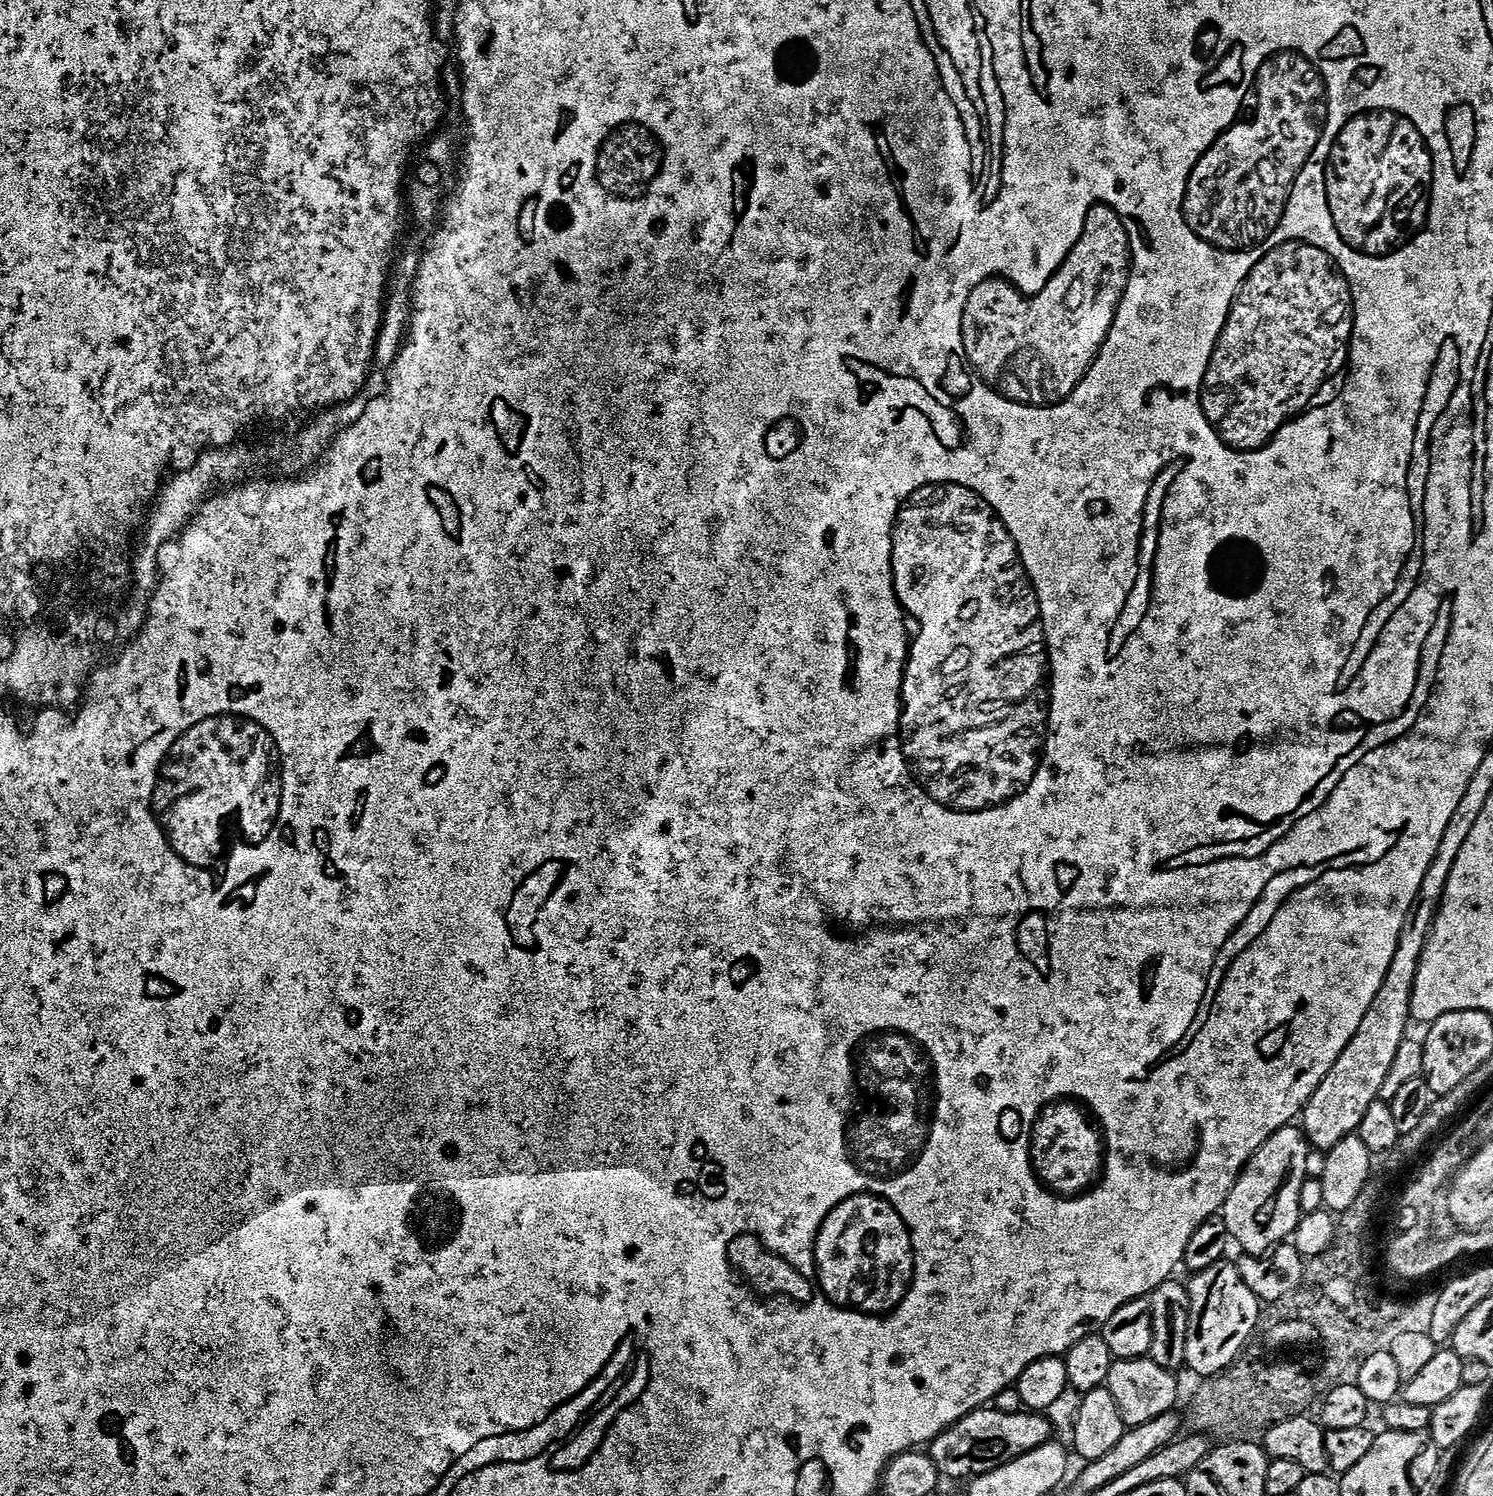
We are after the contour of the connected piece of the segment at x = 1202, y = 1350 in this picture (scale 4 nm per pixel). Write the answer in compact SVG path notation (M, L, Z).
M1221 1262L1191 1277L1193 1289L1212 1288L1204 1304L1204 1313L1201 1316L1199 1313L1186 1338L1187 1371L1197 1372L1200 1378L1218 1376L1237 1363L1245 1351L1243 1348L1247 1346L1248 1339L1255 1334L1260 1324L1262 1301L1252 1293L1250 1286L1244 1284L1239 1267L1235 1263L1228 1263Z

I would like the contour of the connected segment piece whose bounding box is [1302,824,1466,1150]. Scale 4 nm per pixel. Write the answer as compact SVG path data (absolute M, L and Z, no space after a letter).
M1460 824L1446 830L1438 846L1438 854L1434 862L1430 862L1426 878L1422 878L1420 899L1408 914L1394 950L1394 958L1390 962L1390 970L1386 970L1386 978L1370 1010L1366 1010L1354 1038L1350 1038L1346 1050L1342 1050L1338 1062L1334 1062L1330 1074L1326 1074L1303 1110L1302 1131L1313 1149L1331 1150L1353 1135L1359 1129L1362 1118L1366 1118L1366 1110L1370 1110L1372 1103L1381 1099L1383 1092L1380 1091L1396 1064L1396 1055L1404 1044L1404 1035L1412 1020L1412 991L1420 959L1428 945L1428 936L1436 925L1436 915L1440 912L1440 903L1444 901L1446 882L1450 882L1450 870L1454 870L1454 862L1458 862L1458 854L1465 842L1464 828L1460 828Z

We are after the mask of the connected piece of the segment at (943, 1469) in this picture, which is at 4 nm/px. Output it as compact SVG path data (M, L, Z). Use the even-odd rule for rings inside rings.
M992 1406L976 1409L956 1424L941 1432L932 1441L928 1453L938 1466L941 1475L965 1480L989 1473L1000 1465L1008 1464L1016 1457L1051 1441L1052 1426L1049 1417L1024 1410L1004 1413Z

